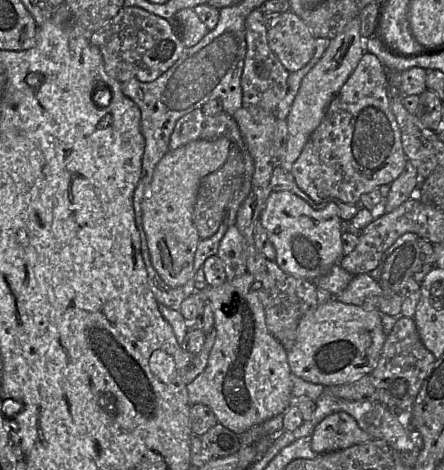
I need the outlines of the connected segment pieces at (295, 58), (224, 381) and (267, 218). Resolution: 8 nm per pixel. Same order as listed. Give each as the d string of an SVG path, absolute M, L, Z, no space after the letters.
M291 11L282 12L267 30L267 43L288 72L301 69L311 58L314 36L306 24Z
M246 272L219 286L195 289L182 301L178 310L188 325L202 313L205 302L209 301L212 305L215 341L209 353L205 370L187 385L188 398L191 406L204 404L210 407L218 423L237 435L274 416L283 414L294 403L291 396L292 373L288 364L287 351L267 328L265 312L258 298L259 288L260 283Z
M272 191L259 220L275 248L274 261L281 270L292 276L313 280L326 274L344 256L340 228L342 220L332 202L314 209L296 194Z

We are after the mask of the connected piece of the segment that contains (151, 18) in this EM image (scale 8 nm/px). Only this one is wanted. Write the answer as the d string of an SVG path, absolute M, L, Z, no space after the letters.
M123 7L114 18L90 34L90 42L100 49L107 74L121 83L131 79L155 81L179 59L185 48L168 20L139 7Z

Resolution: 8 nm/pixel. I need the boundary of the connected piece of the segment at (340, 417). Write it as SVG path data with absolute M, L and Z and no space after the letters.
M335 412L322 419L314 428L311 449L325 454L372 440L362 431L356 421L344 412Z

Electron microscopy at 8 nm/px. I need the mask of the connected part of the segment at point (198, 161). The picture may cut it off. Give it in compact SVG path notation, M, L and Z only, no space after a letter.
M229 139L198 140L169 150L156 165L142 201L142 226L150 259L161 279L171 287L183 286L190 278L200 241L193 223L194 205L201 180L220 168L231 146Z

